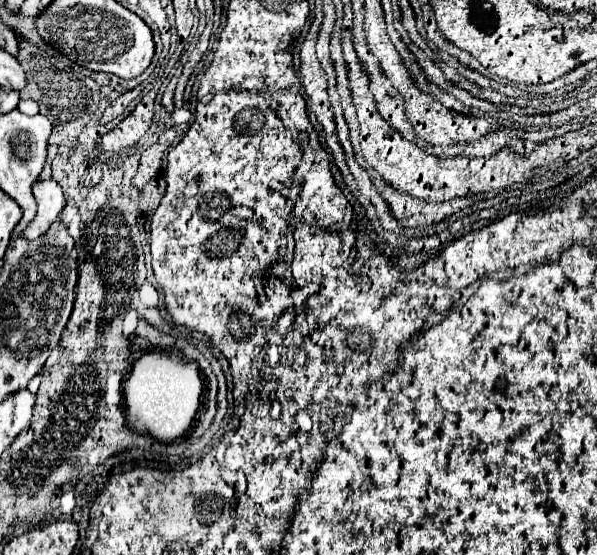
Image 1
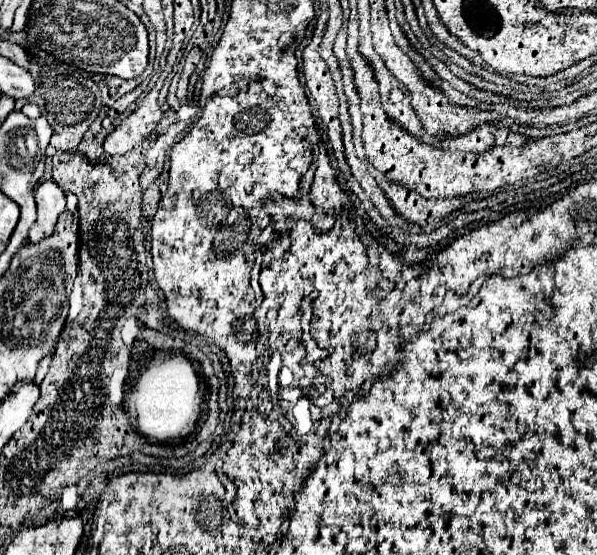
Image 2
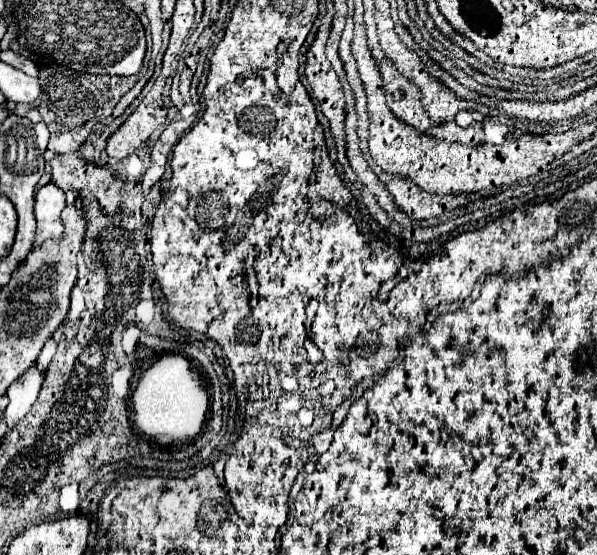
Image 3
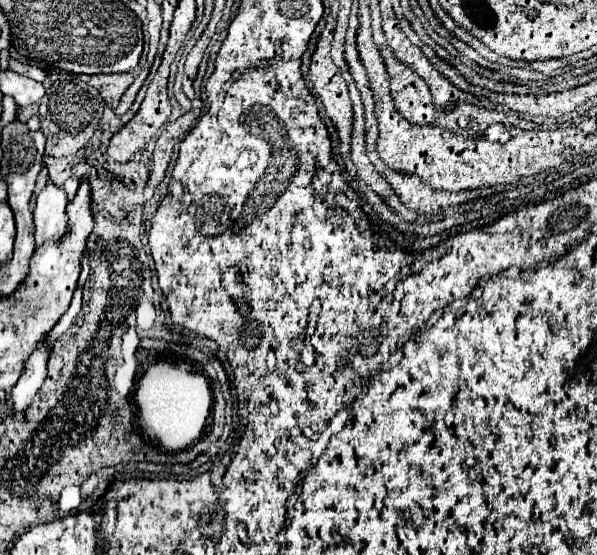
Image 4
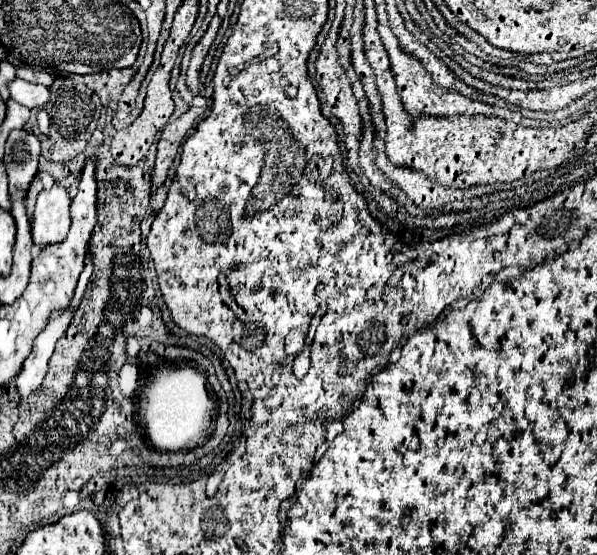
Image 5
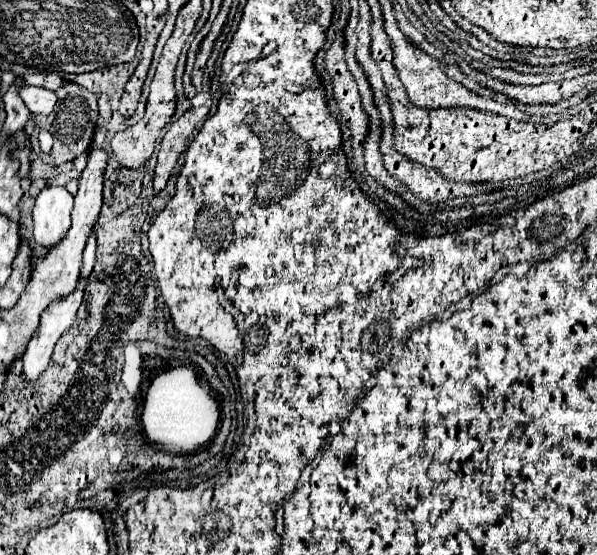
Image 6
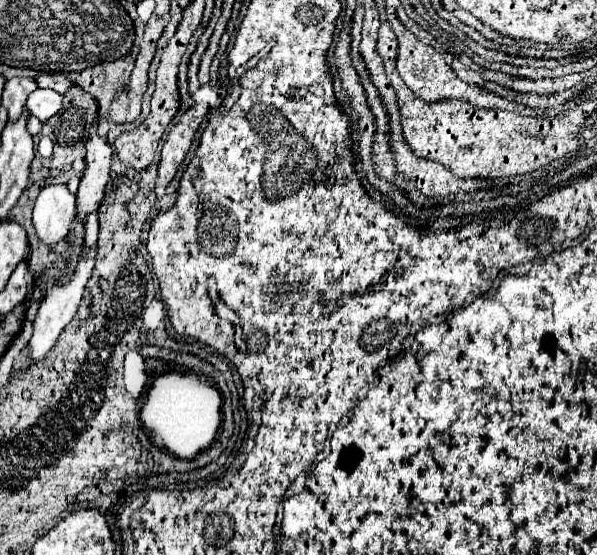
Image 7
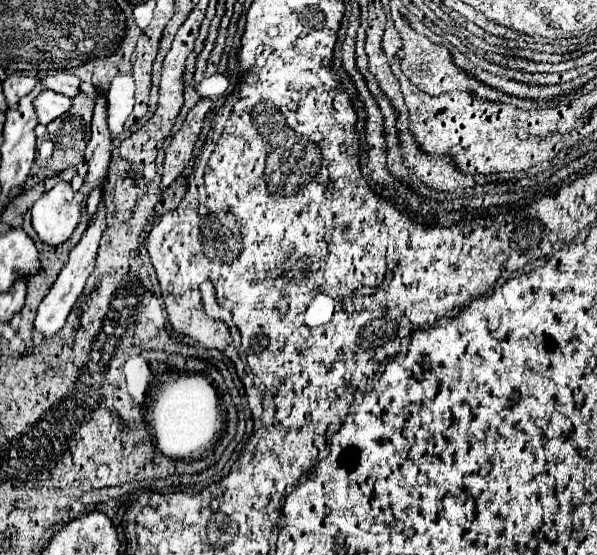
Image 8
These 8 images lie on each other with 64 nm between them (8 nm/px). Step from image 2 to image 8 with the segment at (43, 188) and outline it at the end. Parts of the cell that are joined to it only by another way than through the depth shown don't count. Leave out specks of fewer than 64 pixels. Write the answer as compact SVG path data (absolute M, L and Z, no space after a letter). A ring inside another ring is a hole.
M58 182L32 206L32 226L46 244L62 244L80 220L80 202L68 182Z

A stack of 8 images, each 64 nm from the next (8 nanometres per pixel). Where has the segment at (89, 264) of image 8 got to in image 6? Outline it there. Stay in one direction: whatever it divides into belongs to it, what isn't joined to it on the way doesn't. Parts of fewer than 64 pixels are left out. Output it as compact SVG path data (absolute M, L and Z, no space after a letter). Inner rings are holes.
M80 280L76 290L70 296L58 302L52 302L52 306L44 310L40 318L40 328L32 336L28 350L22 356L22 362L24 362L22 376L26 384L34 382L48 368L48 362L58 338L72 326L76 318L76 312L82 302L82 292L84 292L84 282Z

